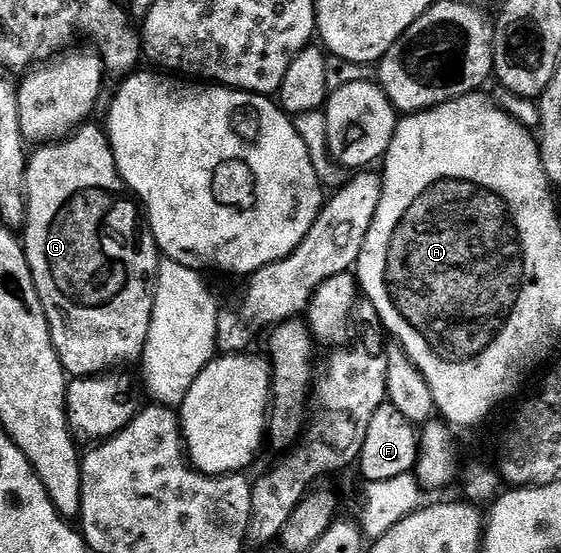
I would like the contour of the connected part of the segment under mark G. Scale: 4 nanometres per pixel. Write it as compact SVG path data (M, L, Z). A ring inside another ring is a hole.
M85 123L74 128L58 145L45 143L42 149L32 150L29 165L25 168L25 223L23 226L23 244L25 258L31 267L33 282L37 288L37 294L41 300L41 306L45 312L45 318L51 331L51 339L55 351L59 355L61 365L69 375L99 375L115 361L128 362L130 357L141 357L145 348L147 331L151 327L151 311L155 296L155 282L157 280L159 250L157 240L153 238L153 232L149 226L149 217L143 212L143 206L137 200L132 189L126 185L117 169L113 149L109 146L109 134L104 128Z

